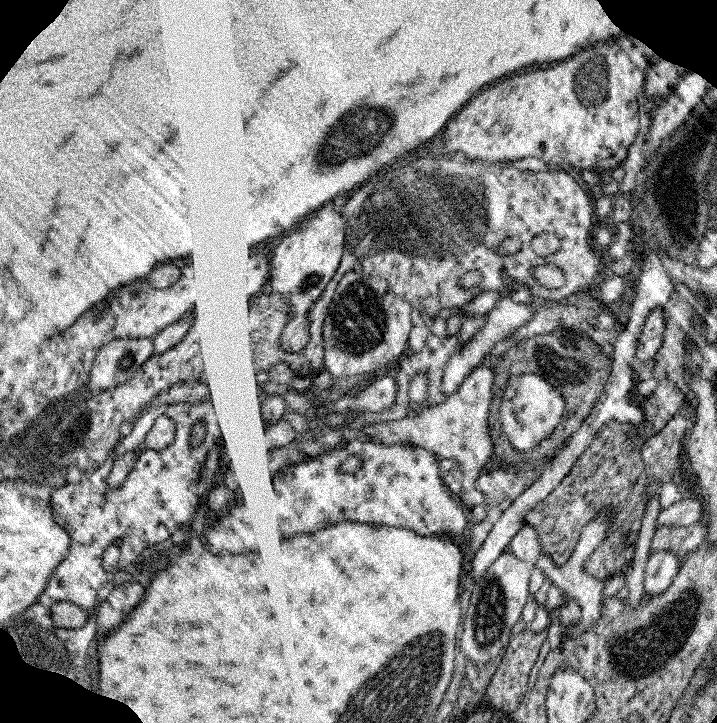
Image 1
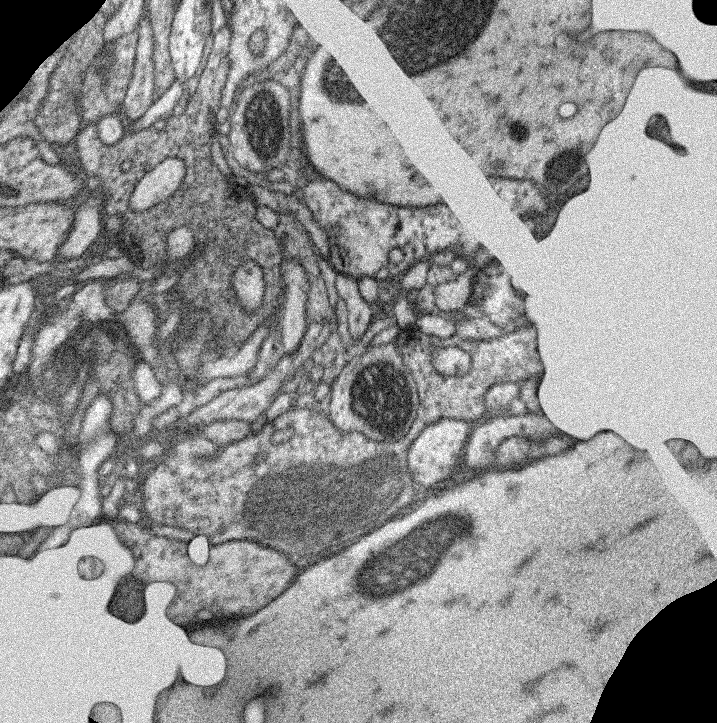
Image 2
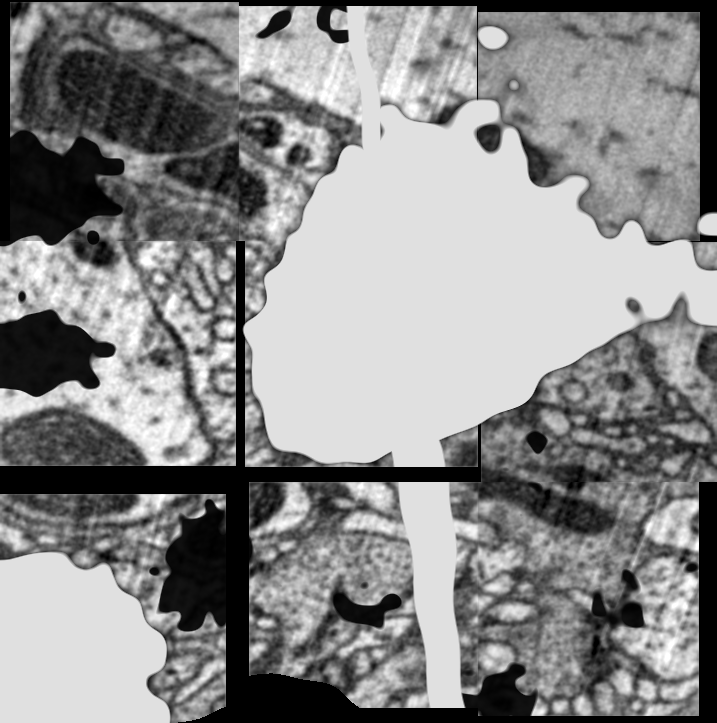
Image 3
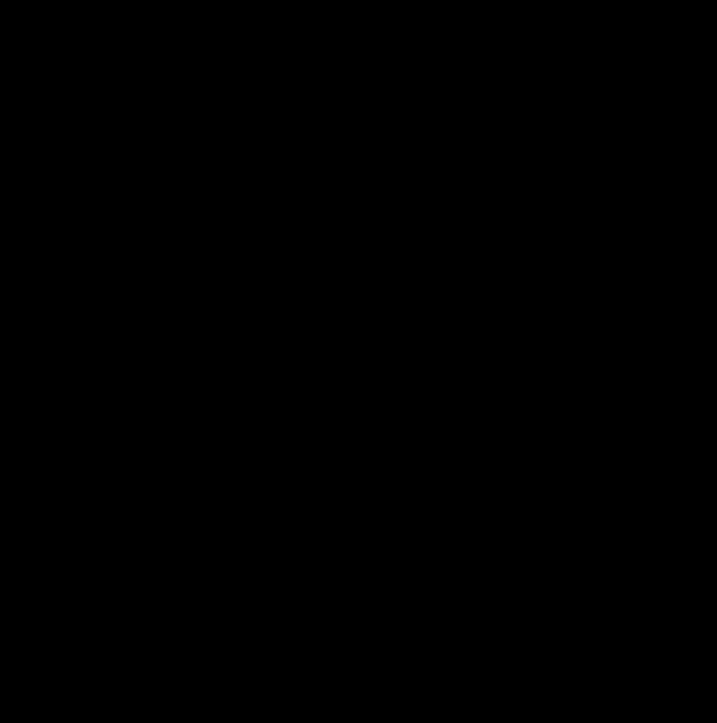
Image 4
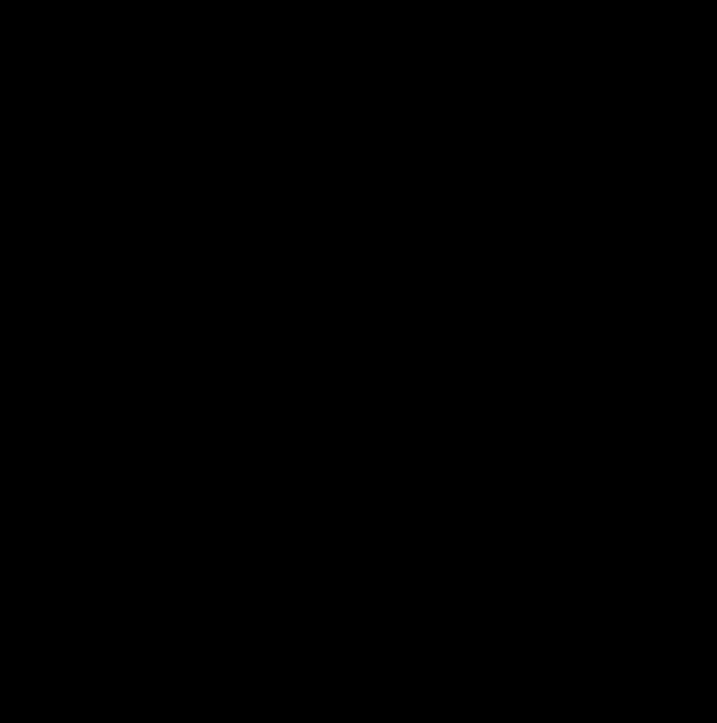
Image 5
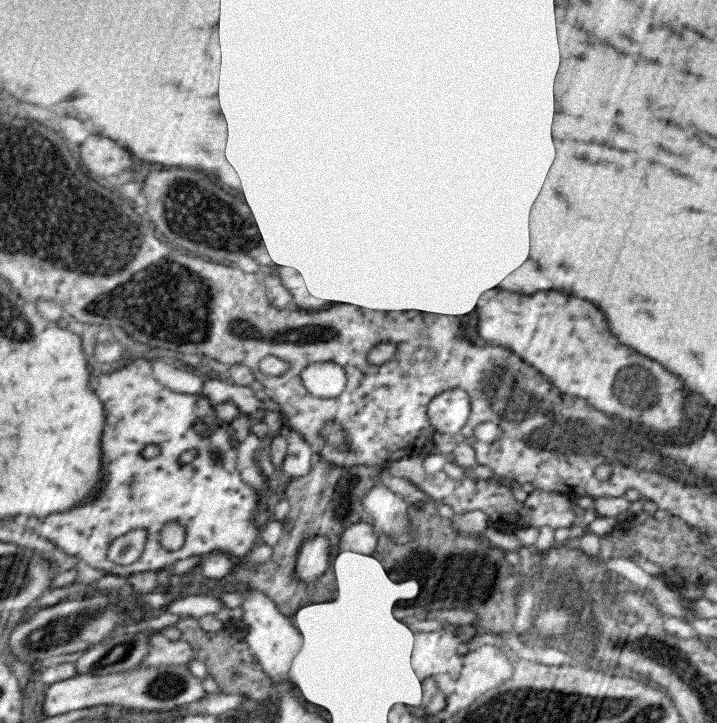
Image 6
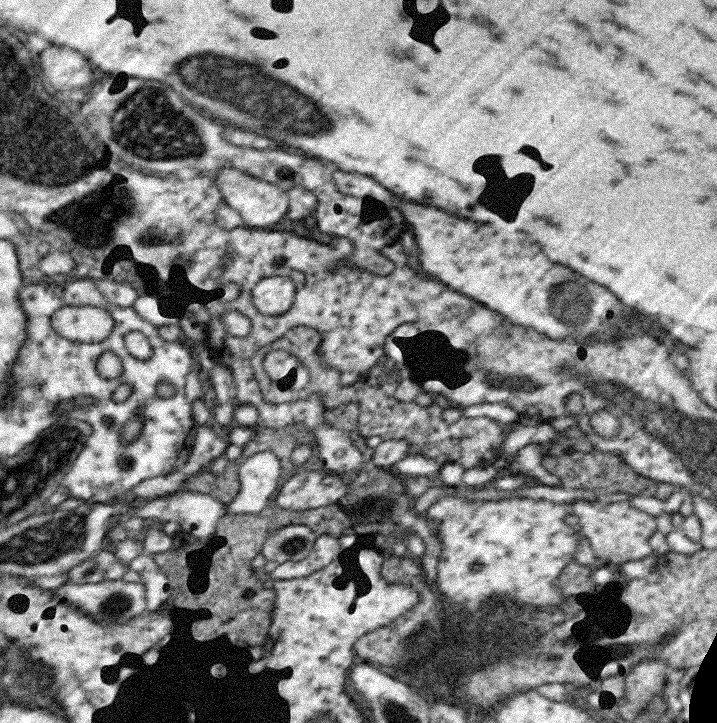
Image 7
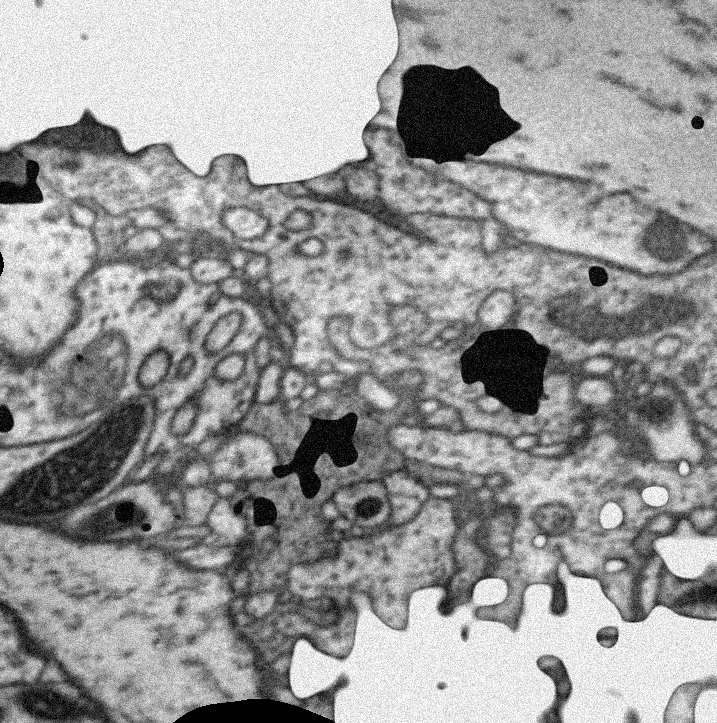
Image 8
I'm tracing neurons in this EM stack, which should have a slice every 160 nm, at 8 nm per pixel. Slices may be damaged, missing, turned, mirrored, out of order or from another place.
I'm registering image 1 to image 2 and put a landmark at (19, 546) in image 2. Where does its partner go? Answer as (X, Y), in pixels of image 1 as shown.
(691, 132)

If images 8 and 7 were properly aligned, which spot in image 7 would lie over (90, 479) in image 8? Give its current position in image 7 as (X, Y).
(34, 491)

